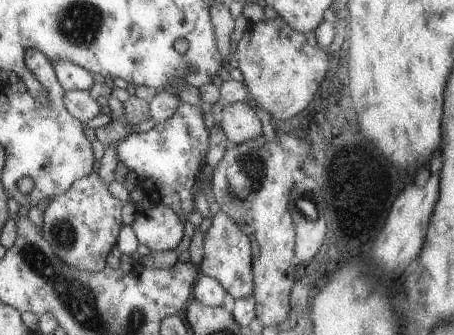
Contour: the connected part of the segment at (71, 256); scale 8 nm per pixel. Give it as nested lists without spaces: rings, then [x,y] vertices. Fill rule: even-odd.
[[[96,162],[95,171],[76,180],[76,184],[69,189],[69,192],[54,198],[45,217],[45,238],[53,245],[57,256],[75,267],[75,270],[86,273],[104,272],[106,258],[110,254],[110,246],[116,244],[116,238],[119,238],[118,232],[122,231],[122,202],[110,194],[109,184],[99,176],[100,166],[101,164]]]

